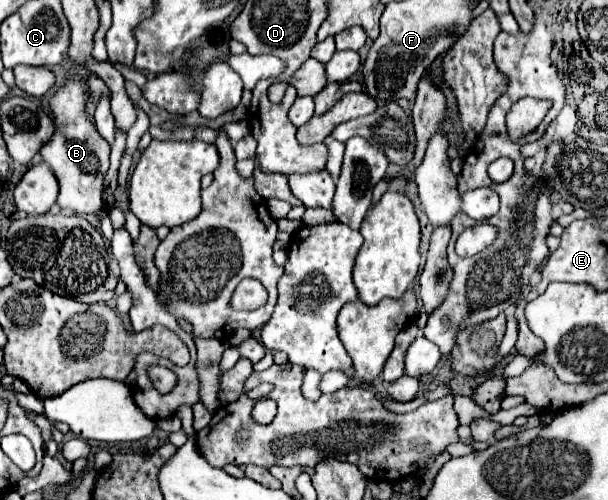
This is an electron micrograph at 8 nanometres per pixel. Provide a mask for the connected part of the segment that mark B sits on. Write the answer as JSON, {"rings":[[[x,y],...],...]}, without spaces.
{"rings":[[[82,76],[70,78],[50,100],[50,110],[54,114],[56,132],[54,136],[44,144],[40,150],[42,160],[52,168],[52,172],[58,178],[60,194],[58,194],[58,206],[66,212],[74,212],[80,216],[96,214],[104,208],[102,204],[102,182],[108,172],[108,156],[110,156],[110,144],[98,134],[96,126],[86,116],[86,100],[88,92],[84,90]]]}

